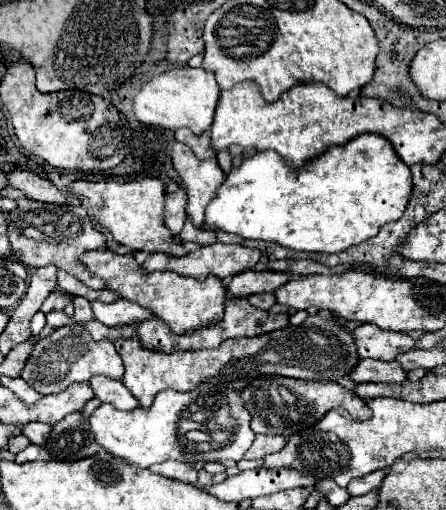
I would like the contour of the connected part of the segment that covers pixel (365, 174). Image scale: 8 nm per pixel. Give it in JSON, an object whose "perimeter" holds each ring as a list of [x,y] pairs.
{"perimeter":[[[364,133],[346,145],[328,147],[322,155],[306,161],[294,171],[276,151],[258,151],[254,157],[246,157],[240,167],[232,167],[226,181],[216,189],[216,197],[206,207],[206,223],[244,239],[276,241],[296,251],[340,253],[374,237],[382,225],[396,221],[404,213],[410,193],[410,169],[400,161],[392,143],[382,135]]]}

